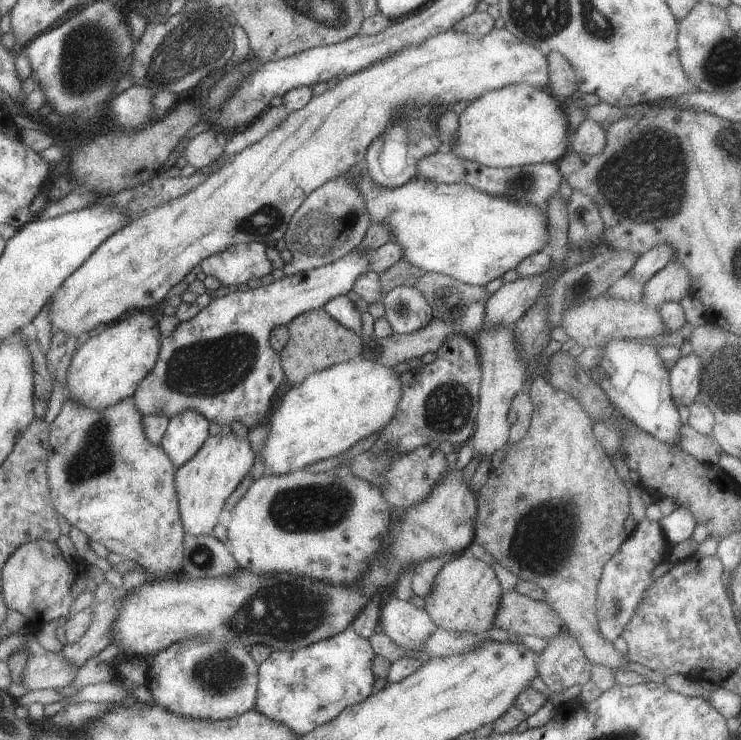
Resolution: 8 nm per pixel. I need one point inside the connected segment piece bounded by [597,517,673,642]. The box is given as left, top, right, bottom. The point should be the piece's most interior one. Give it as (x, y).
(626, 578)

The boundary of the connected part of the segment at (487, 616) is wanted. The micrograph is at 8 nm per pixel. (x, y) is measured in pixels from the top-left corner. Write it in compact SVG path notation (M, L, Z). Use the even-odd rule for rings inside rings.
M462 553L448 559L436 575L430 592L423 597L425 609L439 628L475 633L493 628L503 591L491 564Z

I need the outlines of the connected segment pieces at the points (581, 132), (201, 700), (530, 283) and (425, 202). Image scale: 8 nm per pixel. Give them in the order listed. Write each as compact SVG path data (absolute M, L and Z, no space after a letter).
M584 119L576 132L569 136L570 148L581 155L599 155L607 143L607 131L601 123Z
M193 638L183 641L175 642L168 648L157 652L152 660L152 666L148 667L146 686L150 689L153 702L178 716L190 717L195 719L206 719L211 721L219 721L224 719L231 719L245 712L251 711L255 708L257 697L257 684L259 683L259 664L256 664L252 655L248 652L247 647L242 643L229 643L218 641L204 641L199 638Z
M549 270L502 285L485 302L485 326L482 330L486 327L492 329L499 325L514 325L536 302L548 277Z
M363 165L348 169L338 178L353 181L362 193L372 224L386 225L391 232L390 242L401 244L403 257L425 272L434 271L466 284L486 286L508 270L517 268L523 258L548 247L548 220L540 209L532 205L493 197L464 183L436 184L420 176L398 187L379 187Z

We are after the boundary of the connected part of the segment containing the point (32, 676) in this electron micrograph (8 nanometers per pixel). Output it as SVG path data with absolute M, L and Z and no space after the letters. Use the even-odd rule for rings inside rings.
M31 635L30 650L28 653L28 662L25 666L24 682L22 685L28 686L30 690L64 688L72 684L76 671L80 668L73 665L64 655L62 651L52 652L44 649L40 643Z

